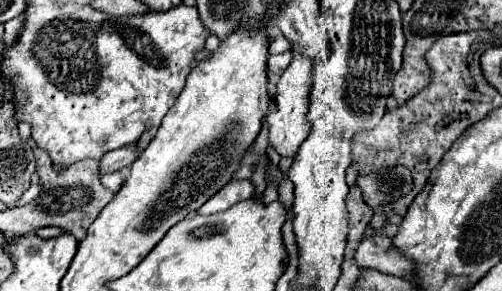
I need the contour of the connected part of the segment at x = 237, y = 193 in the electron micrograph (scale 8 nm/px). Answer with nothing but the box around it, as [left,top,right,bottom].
[198,179,254,215]

